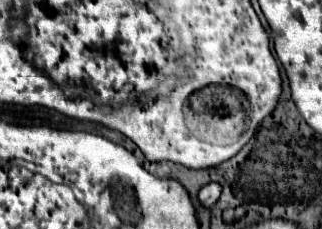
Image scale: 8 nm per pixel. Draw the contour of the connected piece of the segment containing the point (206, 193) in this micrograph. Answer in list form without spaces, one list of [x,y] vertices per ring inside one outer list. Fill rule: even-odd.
[[[211,181],[211,183],[207,183],[207,185],[199,191],[199,199],[201,199],[201,203],[203,203],[205,207],[211,207],[211,205],[219,199],[221,191],[223,191],[223,187],[221,187],[219,183]]]

